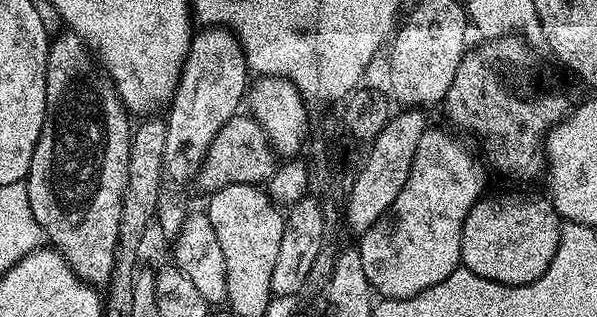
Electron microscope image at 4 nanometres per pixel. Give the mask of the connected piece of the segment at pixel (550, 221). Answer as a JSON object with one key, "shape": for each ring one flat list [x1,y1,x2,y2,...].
{"shape":[[496,194,493,198,481,197,470,208,462,228,460,261,463,269,474,272,486,280,500,282,504,286,525,286,538,280,550,268,554,252,560,243,562,219,547,197,527,198,524,194]]}

